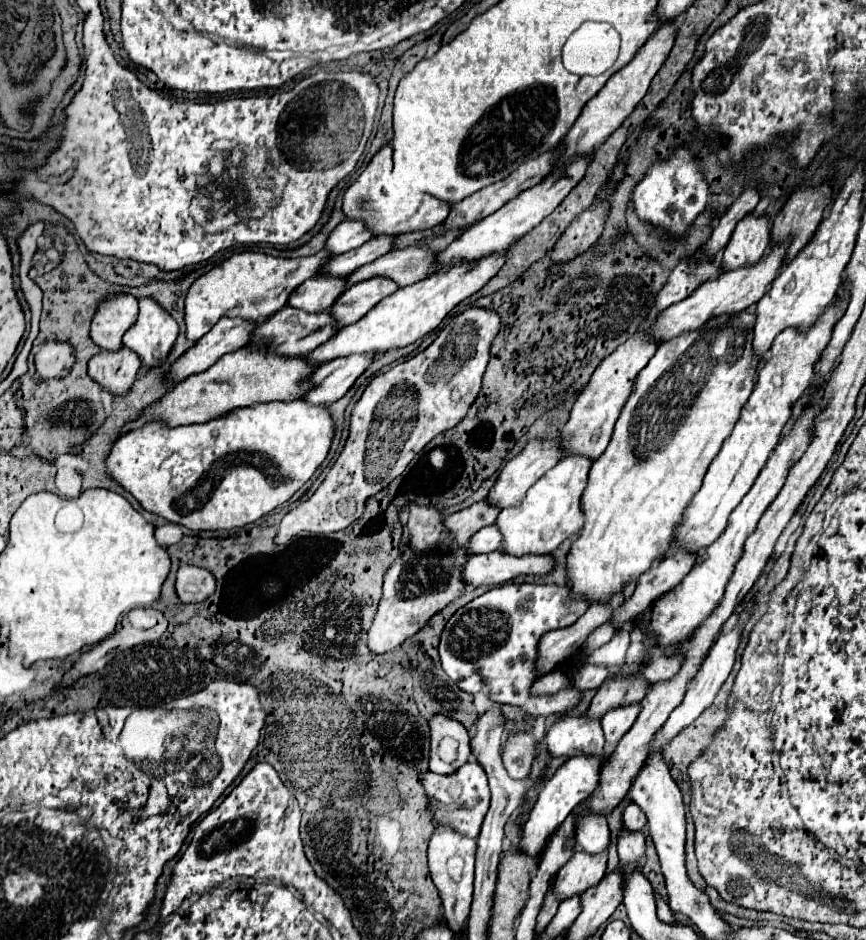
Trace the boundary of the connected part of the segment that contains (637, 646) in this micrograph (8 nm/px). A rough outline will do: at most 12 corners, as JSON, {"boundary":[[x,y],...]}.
{"boundary":[[634,626],[626,662],[596,692],[588,716],[640,702],[646,634]]}

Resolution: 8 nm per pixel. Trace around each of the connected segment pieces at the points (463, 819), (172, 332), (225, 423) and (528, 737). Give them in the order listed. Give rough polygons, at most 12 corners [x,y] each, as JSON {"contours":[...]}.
{"contours":[[[478,762],[424,776],[434,820],[478,838],[490,804]],[[152,298],[124,334],[146,368],[176,344],[178,324]],[[326,404],[122,434],[108,472],[188,530],[288,502],[326,460]],[[532,732],[510,734],[502,750],[514,780],[530,774],[540,742]]]}

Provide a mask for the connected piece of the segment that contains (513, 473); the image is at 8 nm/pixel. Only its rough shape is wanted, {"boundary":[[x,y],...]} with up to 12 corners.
{"boundary":[[530,440],[500,472],[490,502],[518,506],[564,456],[558,440]]}

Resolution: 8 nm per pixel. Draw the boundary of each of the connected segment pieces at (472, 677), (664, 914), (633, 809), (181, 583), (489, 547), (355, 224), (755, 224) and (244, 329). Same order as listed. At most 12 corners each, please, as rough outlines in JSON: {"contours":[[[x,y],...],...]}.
{"contours":[[[502,584],[448,620],[444,672],[468,694],[566,714],[532,696],[542,634],[574,624],[570,586]],[[658,890],[656,898],[656,914],[664,924],[678,924],[674,912],[668,902],[662,900]],[[636,804],[624,808],[622,820],[628,830],[644,830],[646,814]],[[180,564],[176,594],[194,604],[214,592],[214,576],[198,566]],[[486,526],[470,538],[470,552],[494,552],[502,546],[498,526]],[[344,220],[330,234],[326,250],[344,254],[374,234],[364,222]],[[746,214],[724,250],[722,270],[754,264],[770,246],[768,216]],[[220,322],[172,366],[178,384],[244,348],[258,324]]]}

